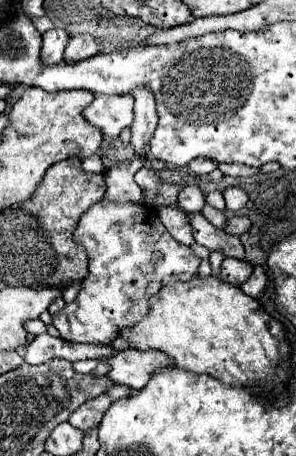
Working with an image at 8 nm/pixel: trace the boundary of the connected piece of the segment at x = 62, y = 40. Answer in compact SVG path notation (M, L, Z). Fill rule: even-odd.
M49 29L43 33L43 47L41 47L41 61L45 65L53 65L63 61L63 51L69 43L69 35L63 29Z

